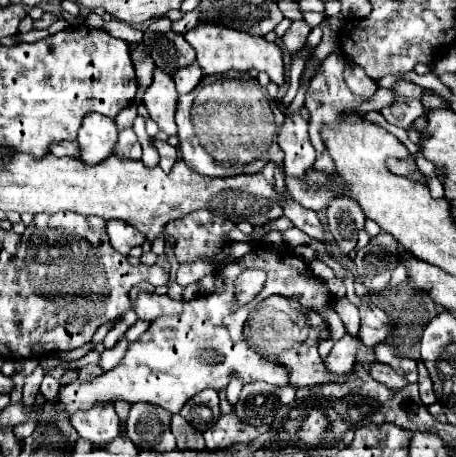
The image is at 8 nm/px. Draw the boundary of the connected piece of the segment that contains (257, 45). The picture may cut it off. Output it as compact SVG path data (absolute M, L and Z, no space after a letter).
M199 24L197 28L185 34L185 40L197 50L197 62L205 74L225 74L229 70L237 70L237 72L259 70L259 72L267 72L277 86L285 84L283 54L275 42L267 42L265 38L257 38L247 32L237 32L215 24Z

